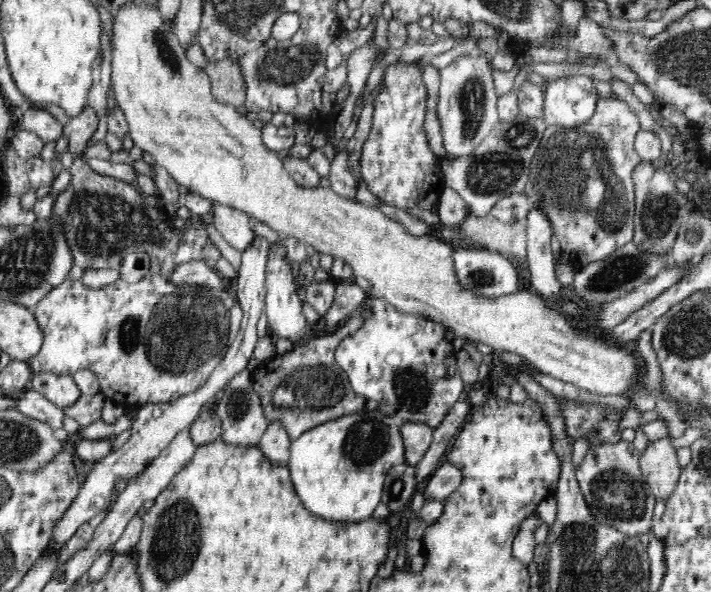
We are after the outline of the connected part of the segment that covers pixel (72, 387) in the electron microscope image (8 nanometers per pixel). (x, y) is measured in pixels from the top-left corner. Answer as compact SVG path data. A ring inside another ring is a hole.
M40 372L32 376L29 388L62 409L74 406L81 396L73 376Z

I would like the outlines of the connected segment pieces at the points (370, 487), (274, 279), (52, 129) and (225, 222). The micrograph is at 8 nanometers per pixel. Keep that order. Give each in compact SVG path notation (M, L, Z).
M379 408L340 416L293 440L287 468L304 508L328 523L359 523L370 518L381 502L388 472L406 463L399 427L391 411Z
M282 242L271 244L269 248L265 266L265 311L268 328L270 327L274 331L276 337L289 339L292 343L299 343L306 335L307 323L302 314L302 301L296 293L292 266L290 266L290 259L286 256L286 251Z
M28 107L18 111L16 116L20 128L34 132L45 143L56 142L63 137L62 124L46 110L38 111Z
M216 202L212 204L213 224L224 240L241 253L252 246L256 234L250 216L241 210Z

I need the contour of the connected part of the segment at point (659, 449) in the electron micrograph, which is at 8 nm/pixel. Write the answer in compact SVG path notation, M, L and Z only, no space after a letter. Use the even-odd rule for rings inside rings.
M670 436L649 442L640 457L640 469L645 484L656 500L665 503L671 498L678 485L682 468L676 459Z

